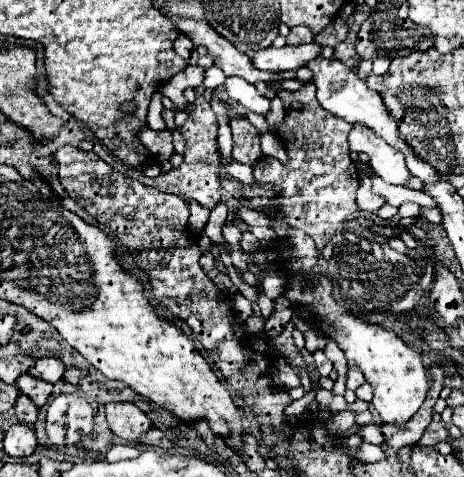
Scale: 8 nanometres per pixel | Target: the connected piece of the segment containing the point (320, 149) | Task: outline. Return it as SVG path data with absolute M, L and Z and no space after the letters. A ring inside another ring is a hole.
M307 83L299 91L277 91L277 97L289 107L285 115L285 125L277 131L277 137L289 153L289 163L283 165L273 157L263 157L255 163L253 185L243 185L241 195L247 199L253 197L281 197L277 209L285 213L287 225L301 229L313 237L315 245L323 245L333 239L337 227L347 215L357 211L355 191L359 187L359 169L349 157L349 129L351 123L333 117L329 111L317 105L315 85ZM299 101L301 109L291 109L291 103Z

